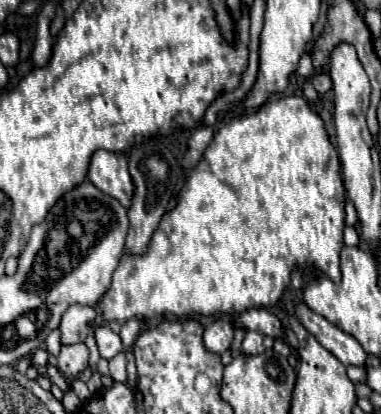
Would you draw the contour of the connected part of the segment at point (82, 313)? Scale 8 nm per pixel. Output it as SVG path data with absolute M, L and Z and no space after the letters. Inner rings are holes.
M71 305L61 319L61 343L81 343L87 337L87 331L95 327L97 309L89 305Z

